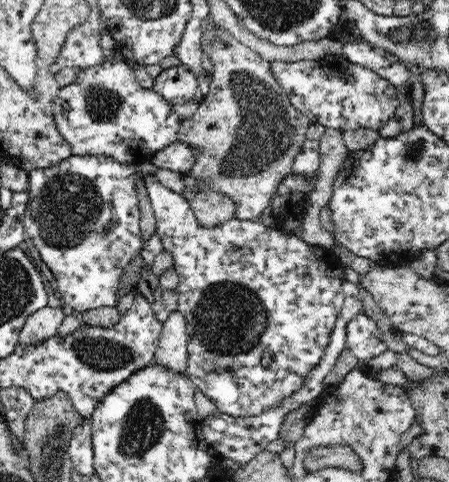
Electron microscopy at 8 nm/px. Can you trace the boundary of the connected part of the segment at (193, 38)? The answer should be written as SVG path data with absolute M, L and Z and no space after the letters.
M191 18L184 28L182 39L174 48L174 55L197 75L199 84L197 84L194 98L199 100L208 93L211 80L207 75L212 72L212 62L201 46L202 30L204 29L202 23L197 18Z

